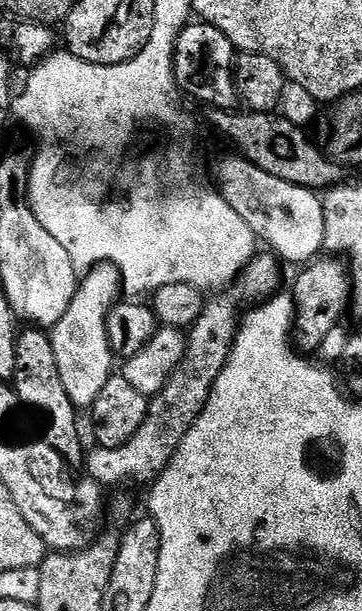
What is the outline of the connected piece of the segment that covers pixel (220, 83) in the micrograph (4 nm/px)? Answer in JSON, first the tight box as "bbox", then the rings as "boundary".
{"bbox":[173,22,239,110],"boundary":[[[190,22],[179,34],[177,41],[173,43],[173,76],[177,80],[178,89],[205,104],[210,104],[213,110],[229,110],[238,103],[239,93],[235,79],[235,49],[233,43],[215,26],[204,22]]]}

